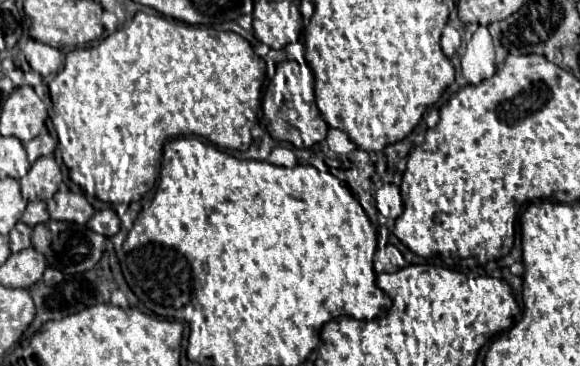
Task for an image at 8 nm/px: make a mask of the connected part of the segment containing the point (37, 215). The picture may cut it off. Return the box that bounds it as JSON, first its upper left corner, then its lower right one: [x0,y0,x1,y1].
[22,201,50,227]

